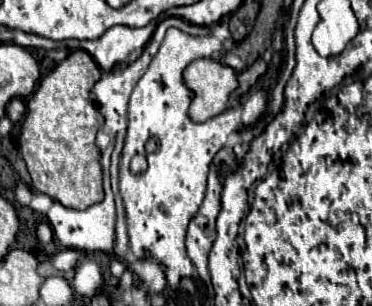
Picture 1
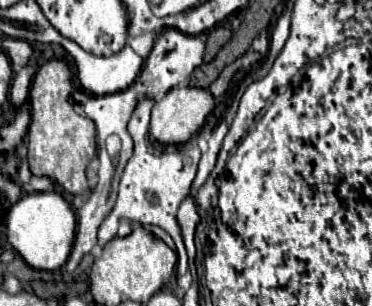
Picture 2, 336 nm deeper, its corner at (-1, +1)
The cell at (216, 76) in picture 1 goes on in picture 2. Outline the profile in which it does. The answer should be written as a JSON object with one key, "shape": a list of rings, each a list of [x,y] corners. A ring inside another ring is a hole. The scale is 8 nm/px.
{"shape":[[[174,88],[170,90],[162,100],[158,100],[152,108],[150,118],[150,134],[160,144],[184,144],[192,138],[194,132],[204,124],[206,116],[214,108],[214,98],[208,94],[208,90],[202,88]]]}

